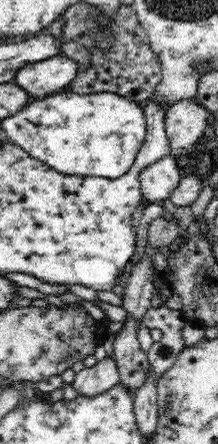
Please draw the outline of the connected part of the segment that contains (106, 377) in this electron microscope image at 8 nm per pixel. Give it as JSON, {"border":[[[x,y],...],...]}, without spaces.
{"border":[[[106,357],[92,367],[86,367],[75,373],[72,387],[78,392],[78,398],[92,398],[108,392],[114,385],[120,383],[115,358]]]}

